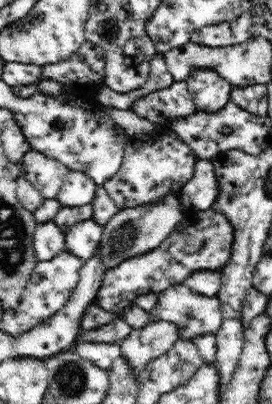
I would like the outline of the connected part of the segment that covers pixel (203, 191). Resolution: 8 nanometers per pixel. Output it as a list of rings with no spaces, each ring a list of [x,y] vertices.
[[[197,160],[193,165],[191,179],[179,192],[188,208],[206,210],[217,199],[219,184],[211,160]]]

